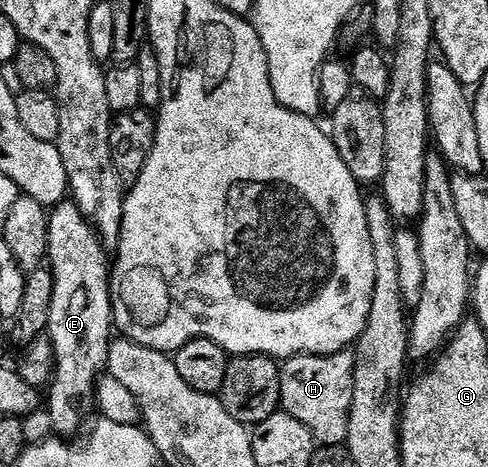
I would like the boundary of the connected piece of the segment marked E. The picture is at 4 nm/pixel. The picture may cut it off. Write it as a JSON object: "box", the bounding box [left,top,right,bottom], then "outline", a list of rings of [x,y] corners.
{"box":[46,200,114,438],"outline":[[[72,200],[55,205],[48,216],[49,238],[46,243],[48,267],[53,274],[52,304],[48,314],[46,333],[51,338],[54,352],[52,381],[49,383],[48,412],[50,422],[59,437],[70,438],[79,433],[82,412],[95,399],[97,381],[107,367],[110,341],[114,336],[113,293],[110,291],[110,258],[92,223]]]}

